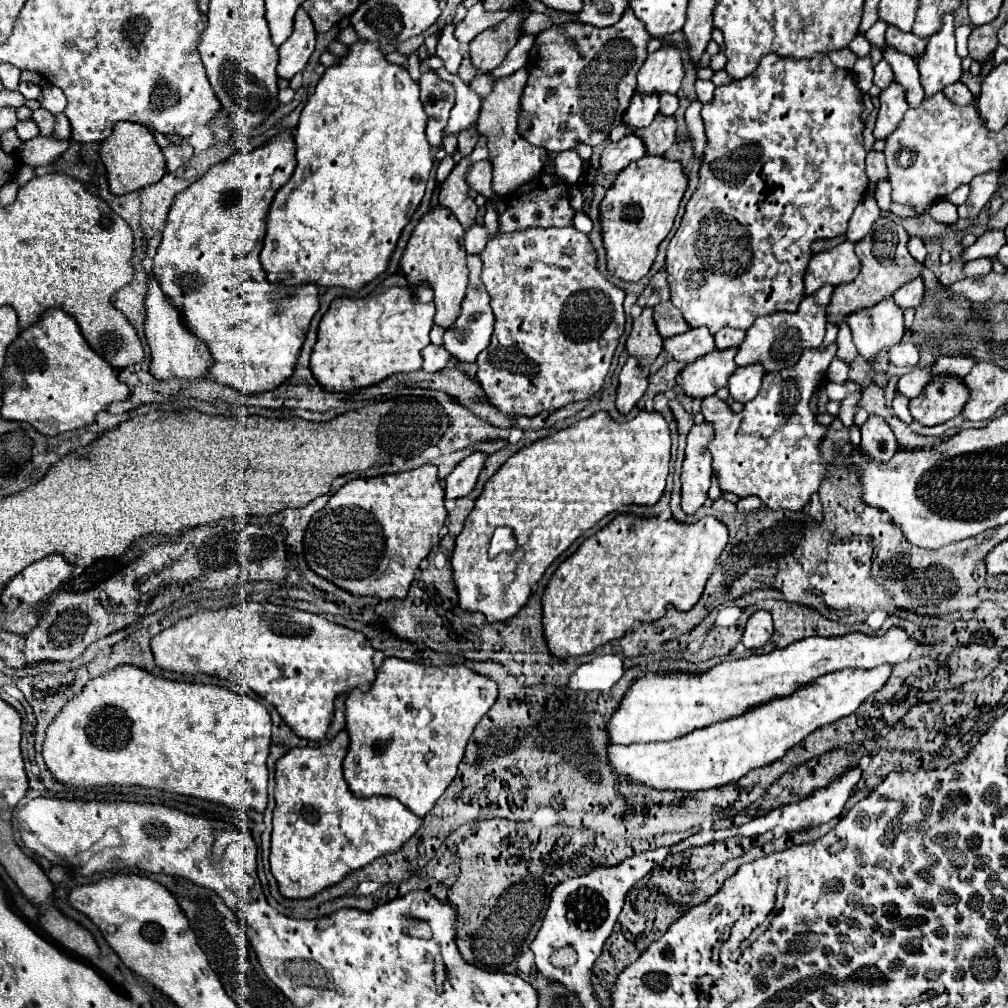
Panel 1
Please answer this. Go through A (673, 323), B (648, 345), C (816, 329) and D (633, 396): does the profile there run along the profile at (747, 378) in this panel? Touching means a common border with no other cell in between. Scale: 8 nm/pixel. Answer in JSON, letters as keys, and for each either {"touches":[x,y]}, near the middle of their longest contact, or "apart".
{"A":"apart","B":"apart","C":{"touches":[753,364]},"D":"apart"}

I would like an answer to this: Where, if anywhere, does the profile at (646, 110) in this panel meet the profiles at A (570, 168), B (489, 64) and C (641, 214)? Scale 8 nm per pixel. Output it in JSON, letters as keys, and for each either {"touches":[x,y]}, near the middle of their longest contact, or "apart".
{"A":"apart","B":"apart","C":"apart"}

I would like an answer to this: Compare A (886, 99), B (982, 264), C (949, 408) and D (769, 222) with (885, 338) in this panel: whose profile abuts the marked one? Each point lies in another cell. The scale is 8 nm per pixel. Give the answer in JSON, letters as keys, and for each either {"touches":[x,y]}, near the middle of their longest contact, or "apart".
{"A":"apart","B":"apart","C":"apart","D":"apart"}

